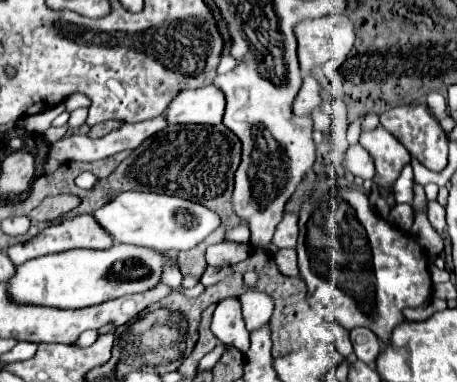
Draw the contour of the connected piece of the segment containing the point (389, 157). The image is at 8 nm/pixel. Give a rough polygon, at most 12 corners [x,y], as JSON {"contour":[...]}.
{"contour":[[383,126],[363,130],[359,144],[375,160],[373,182],[391,188],[407,150]]}

